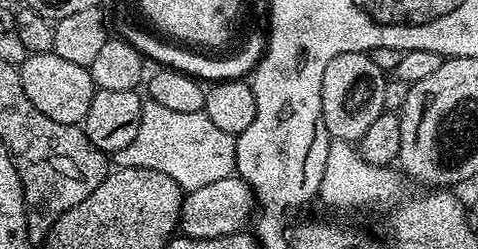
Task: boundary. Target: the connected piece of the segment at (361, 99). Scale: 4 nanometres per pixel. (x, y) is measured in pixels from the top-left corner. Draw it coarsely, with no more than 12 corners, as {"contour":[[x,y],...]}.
{"contour":[[365,52],[324,70],[333,139],[356,142],[386,111],[382,72]]}

